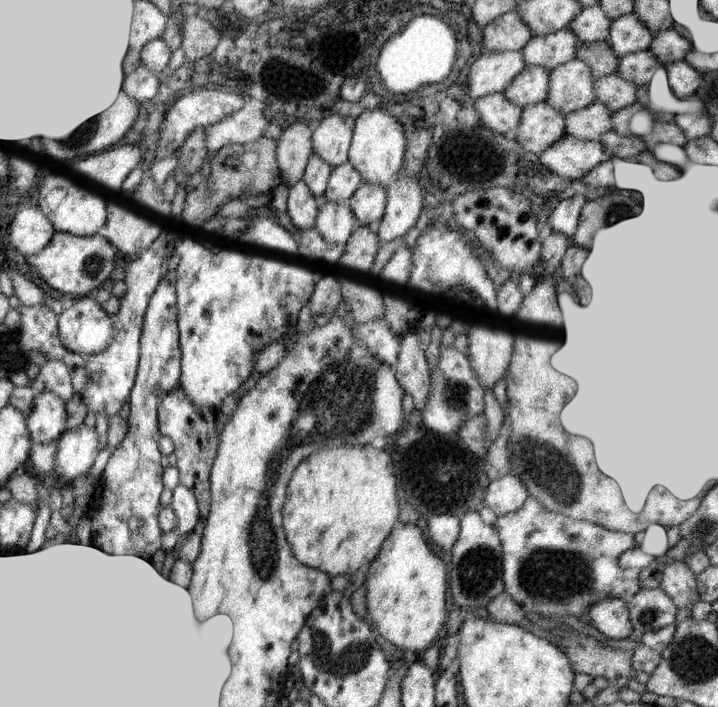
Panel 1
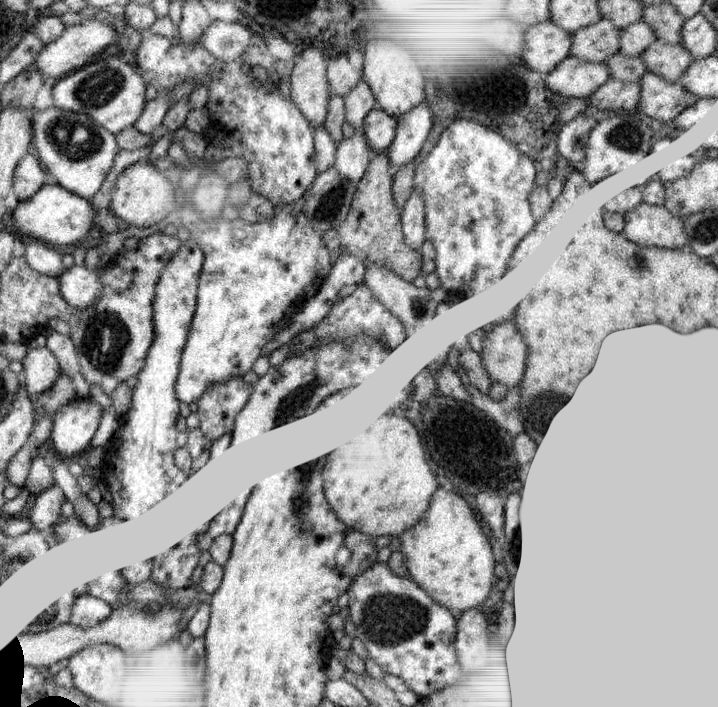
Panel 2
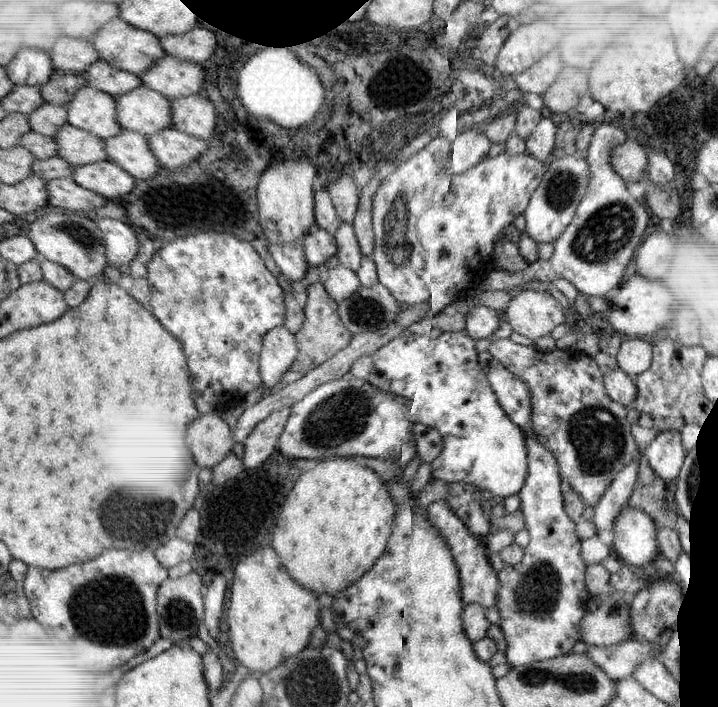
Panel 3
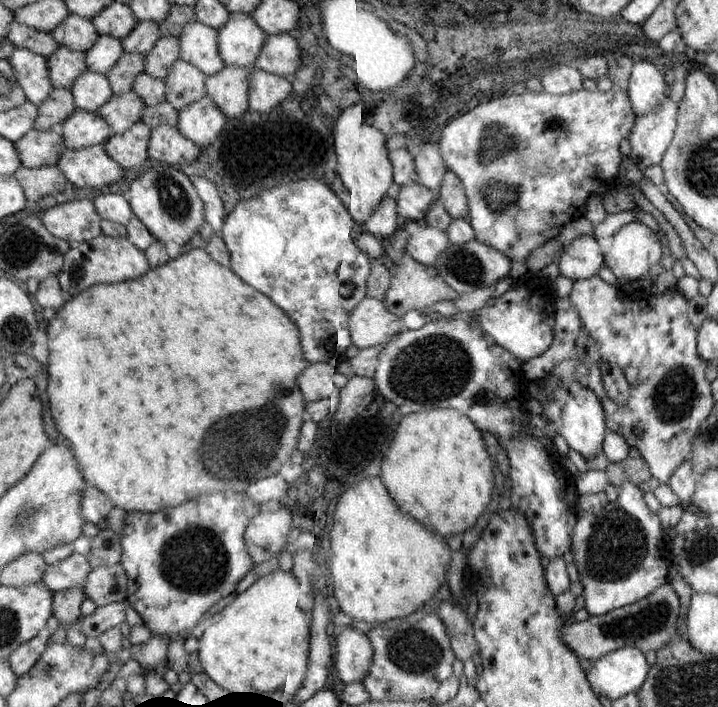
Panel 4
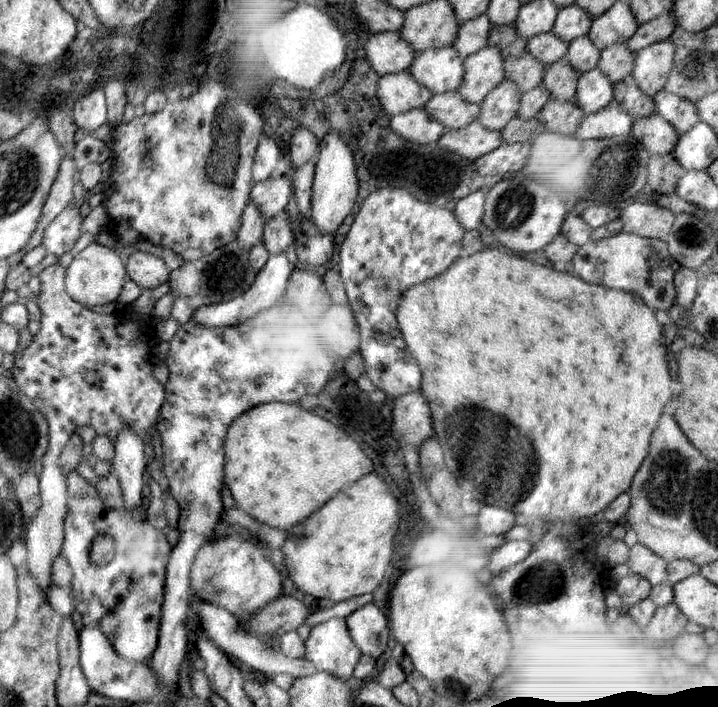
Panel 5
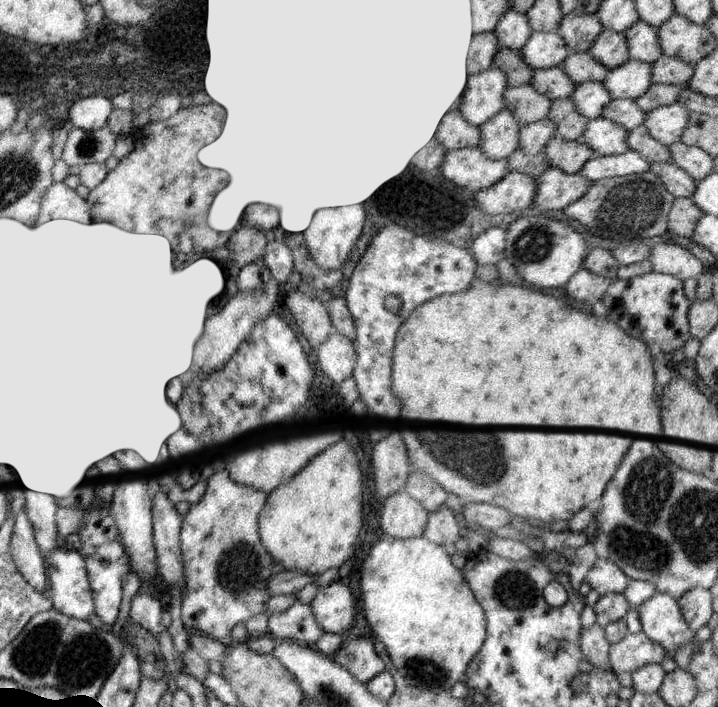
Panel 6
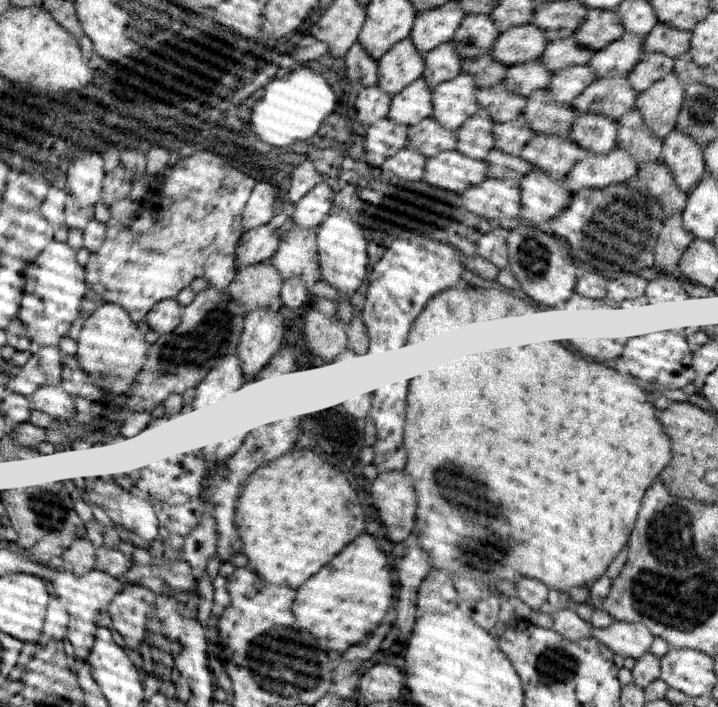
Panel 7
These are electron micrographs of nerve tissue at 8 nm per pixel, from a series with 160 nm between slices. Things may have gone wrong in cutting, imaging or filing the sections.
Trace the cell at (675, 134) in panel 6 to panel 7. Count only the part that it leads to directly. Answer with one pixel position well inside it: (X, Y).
(661, 106)

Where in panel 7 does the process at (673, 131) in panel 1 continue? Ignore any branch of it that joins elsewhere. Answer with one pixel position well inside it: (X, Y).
(555, 154)

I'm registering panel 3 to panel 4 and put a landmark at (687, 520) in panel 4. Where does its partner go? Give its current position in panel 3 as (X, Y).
(616, 573)

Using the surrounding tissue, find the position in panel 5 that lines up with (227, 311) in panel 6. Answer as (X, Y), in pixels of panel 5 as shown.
(223, 311)

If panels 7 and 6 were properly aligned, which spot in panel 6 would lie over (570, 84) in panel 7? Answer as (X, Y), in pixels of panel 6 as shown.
(568, 103)

